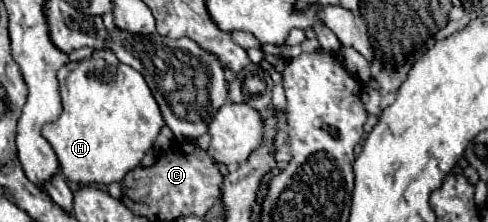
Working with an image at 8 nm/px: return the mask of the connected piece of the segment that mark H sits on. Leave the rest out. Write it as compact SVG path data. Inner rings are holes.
M110 51L94 53L90 59L82 59L76 63L68 61L66 65L60 67L56 77L62 99L62 113L56 121L42 127L42 135L52 145L60 161L62 175L72 185L86 185L86 187L110 185L122 181L122 177L142 161L142 157L154 145L154 139L164 125L158 103L154 101L144 77L136 69L118 63L118 59Z

